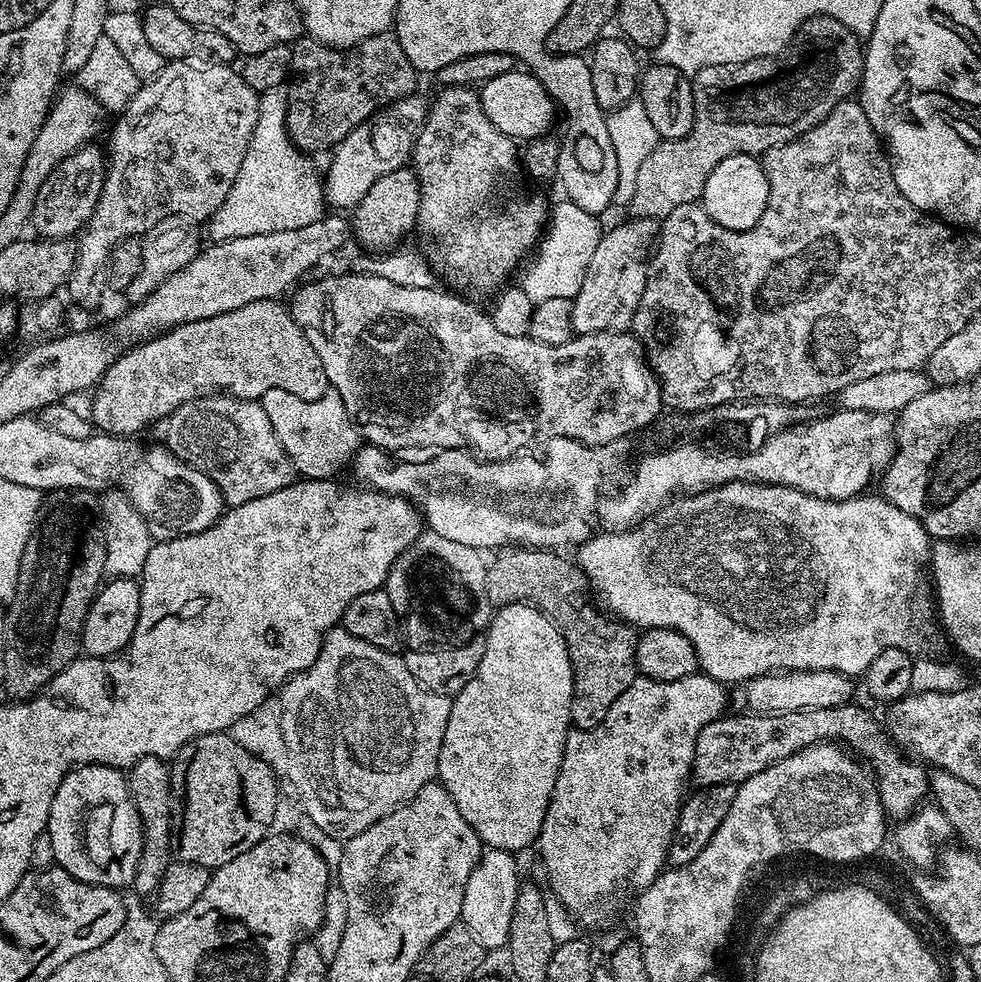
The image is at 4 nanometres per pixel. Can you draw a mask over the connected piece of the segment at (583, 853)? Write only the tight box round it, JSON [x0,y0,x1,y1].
[538,674,728,928]

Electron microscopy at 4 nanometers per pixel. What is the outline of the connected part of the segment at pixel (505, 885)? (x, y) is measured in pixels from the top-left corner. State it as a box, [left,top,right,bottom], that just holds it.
[459,848,522,950]

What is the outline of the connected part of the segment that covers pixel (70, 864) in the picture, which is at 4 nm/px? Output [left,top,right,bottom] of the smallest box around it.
[46,764,144,890]

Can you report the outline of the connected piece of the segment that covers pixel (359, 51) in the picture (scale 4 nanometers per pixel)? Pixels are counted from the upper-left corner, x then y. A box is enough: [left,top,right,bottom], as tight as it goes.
[288,32,417,154]

